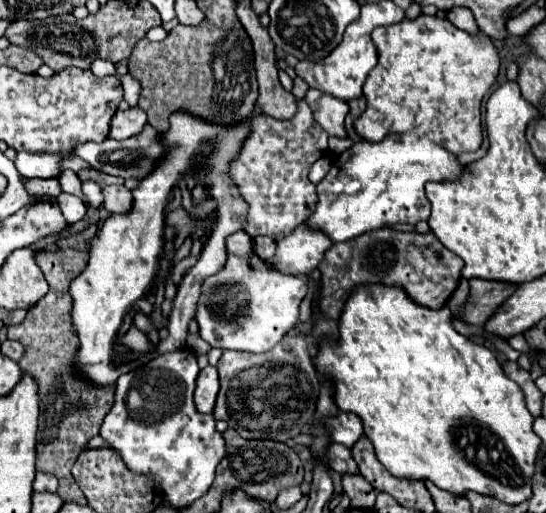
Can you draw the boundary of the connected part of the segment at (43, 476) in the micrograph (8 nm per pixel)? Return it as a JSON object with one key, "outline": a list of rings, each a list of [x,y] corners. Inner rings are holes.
{"outline":[[[37,473],[35,483],[33,483],[33,491],[55,493],[57,491],[57,477],[51,475],[51,473]]]}

